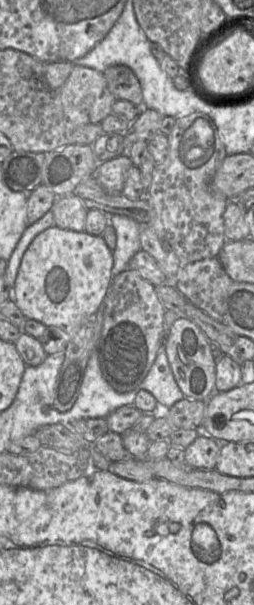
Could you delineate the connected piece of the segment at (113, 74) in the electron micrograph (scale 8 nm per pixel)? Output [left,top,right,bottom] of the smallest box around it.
[105,65,144,109]

